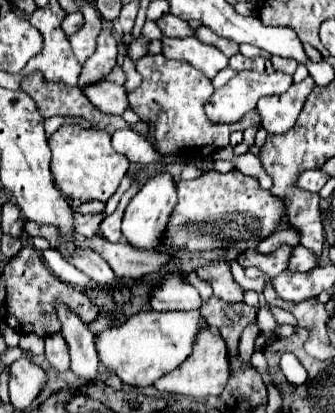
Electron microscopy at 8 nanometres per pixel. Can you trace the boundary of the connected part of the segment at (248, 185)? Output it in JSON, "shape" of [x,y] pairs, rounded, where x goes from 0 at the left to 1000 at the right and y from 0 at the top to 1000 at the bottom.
{"shape":[[[707,409],[684,419],[624,414],[594,433],[534,443],[534,492],[510,516],[510,540],[499,550],[499,598],[564,608],[696,603],[701,613],[719,613],[731,603],[761,603],[779,579],[809,569],[839,525],[845,496],[809,472],[809,462],[785,462],[767,433],[737,429]]]}

